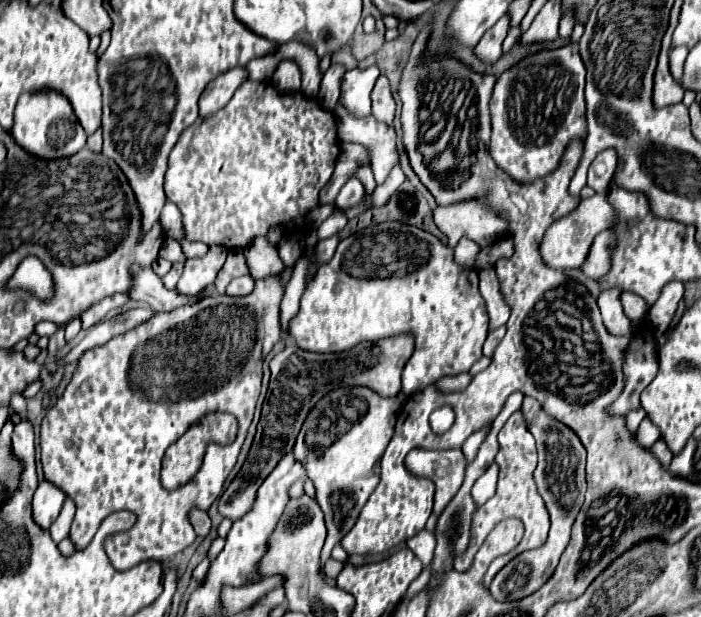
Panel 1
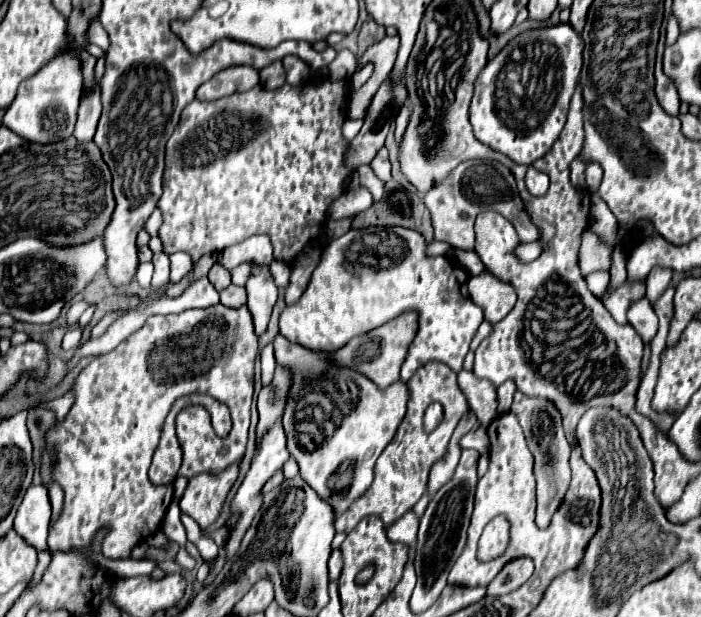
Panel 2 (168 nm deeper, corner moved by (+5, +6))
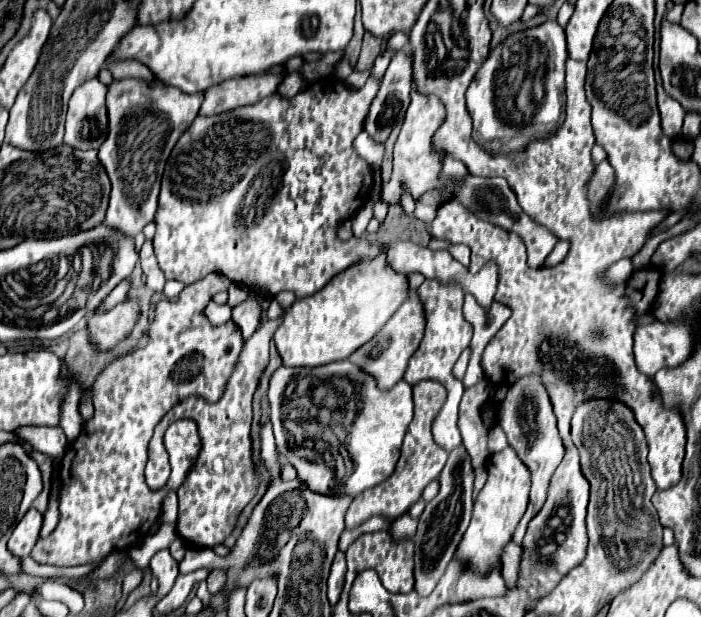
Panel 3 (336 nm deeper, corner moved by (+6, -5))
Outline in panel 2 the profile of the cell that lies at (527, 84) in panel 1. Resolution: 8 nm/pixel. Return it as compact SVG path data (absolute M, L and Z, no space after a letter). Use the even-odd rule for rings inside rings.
M568 23L514 37L486 63L476 79L470 105L476 139L520 165L532 165L532 161L544 157L566 123L570 97L582 69L582 49L584 41Z

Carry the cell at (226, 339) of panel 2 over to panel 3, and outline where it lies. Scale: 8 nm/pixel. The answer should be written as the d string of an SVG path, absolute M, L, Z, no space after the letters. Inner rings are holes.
M209 274L203 280L189 284L181 296L171 302L159 302L155 310L155 320L149 326L149 340L143 348L115 360L105 368L105 372L93 384L93 406L95 414L81 430L79 438L71 444L59 464L59 480L61 480L61 520L53 534L45 540L39 540L31 552L31 558L39 564L51 566L77 566L85 562L99 560L109 556L113 550L129 550L143 542L149 534L149 528L157 522L161 512L161 500L170 491L175 491L184 482L187 473L193 466L193 460L199 454L201 440L197 434L197 426L193 420L177 420L165 432L165 448L169 452L171 474L167 484L161 490L151 490L145 484L145 464L147 464L147 444L153 436L153 428L163 418L163 414L181 398L191 394L203 396L207 402L217 402L225 390L225 382L233 372L237 356L243 348L241 330L232 320L220 326L213 326L203 314L205 306L213 298L213 294L227 290L231 282L221 274Z

